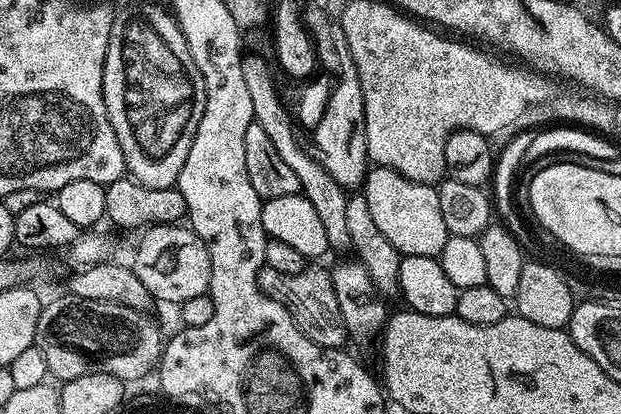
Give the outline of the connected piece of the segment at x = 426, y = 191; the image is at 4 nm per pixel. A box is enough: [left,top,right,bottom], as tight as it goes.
[360,165,448,256]

